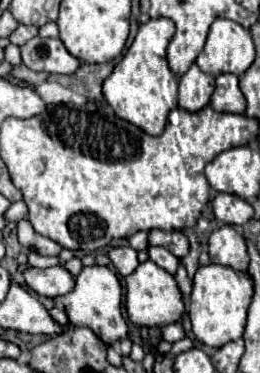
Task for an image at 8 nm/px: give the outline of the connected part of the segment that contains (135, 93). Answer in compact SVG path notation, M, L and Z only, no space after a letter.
M151 18L139 26L139 32L127 54L103 82L103 96L115 114L151 136L159 136L167 124L167 114L177 108L177 76L169 70L165 50L175 34L169 18Z

